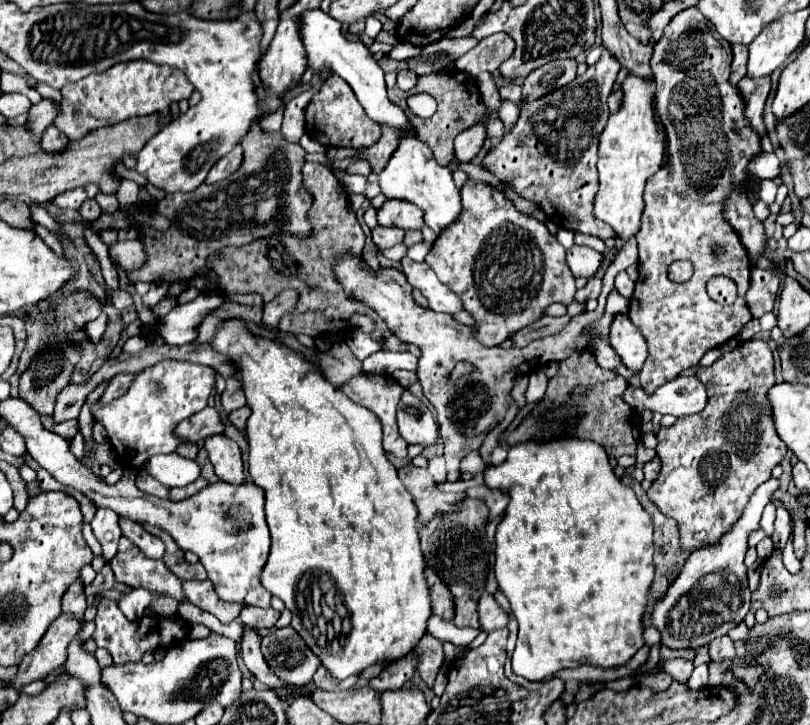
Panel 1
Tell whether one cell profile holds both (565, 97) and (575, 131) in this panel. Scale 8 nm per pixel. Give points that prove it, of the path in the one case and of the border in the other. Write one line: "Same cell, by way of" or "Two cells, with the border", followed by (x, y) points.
Same cell, by way of (567, 114)

